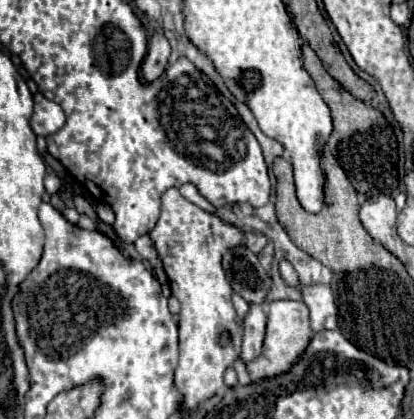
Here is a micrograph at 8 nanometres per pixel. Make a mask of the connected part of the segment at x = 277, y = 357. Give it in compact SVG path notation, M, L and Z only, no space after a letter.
M273 301L269 303L267 313L267 335L263 341L263 355L247 365L247 371L253 381L277 377L277 373L285 373L293 361L301 359L301 353L307 349L313 331L309 329L309 309L305 309L303 301Z

